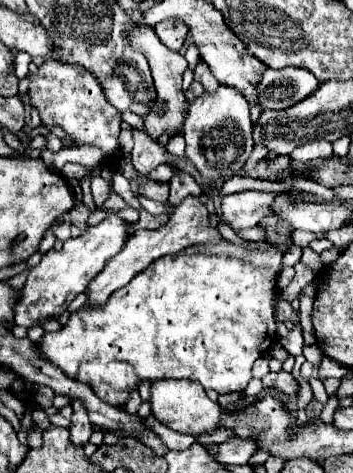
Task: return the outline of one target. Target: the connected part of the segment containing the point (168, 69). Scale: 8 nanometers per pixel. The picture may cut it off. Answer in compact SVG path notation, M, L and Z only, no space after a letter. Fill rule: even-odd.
M137 26L137 28L129 28L127 30L129 34L129 40L133 44L133 48L141 50L145 54L145 58L149 60L149 66L151 66L151 74L153 74L153 82L155 82L155 92L157 92L157 98L155 98L155 106L145 114L143 118L143 132L159 142L159 138L167 132L169 136L175 136L181 128L183 128L183 120L185 120L185 110L183 110L183 104L185 104L185 94L181 90L181 76L187 68L187 60L177 54L177 52L171 52L169 48L165 48L161 44L161 40L157 38L155 30L149 28L149 26Z

